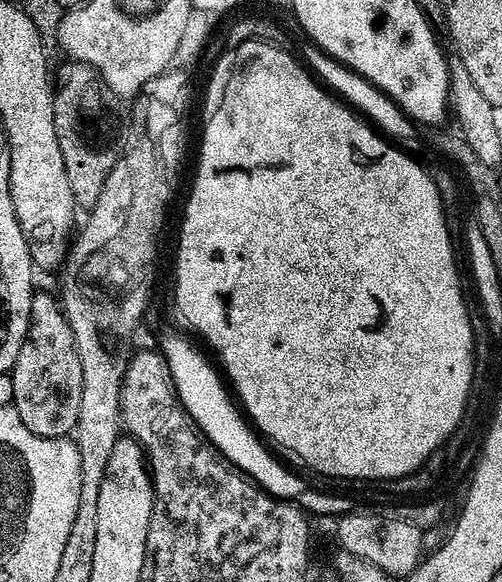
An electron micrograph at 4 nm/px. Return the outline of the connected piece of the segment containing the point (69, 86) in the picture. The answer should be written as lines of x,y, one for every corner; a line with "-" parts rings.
71,60
65,63
60,70
60,82
58,78
58,89
54,94
54,132
58,132
58,148
62,148
62,164
66,164
66,176
70,179
70,192
74,192
77,207
95,208
102,200
106,178
122,153
122,145
120,146
119,140
116,139
112,126
116,130
122,129
124,122
126,126
126,110
120,107
123,105
118,101
116,93
108,86
104,75
99,74
95,68

